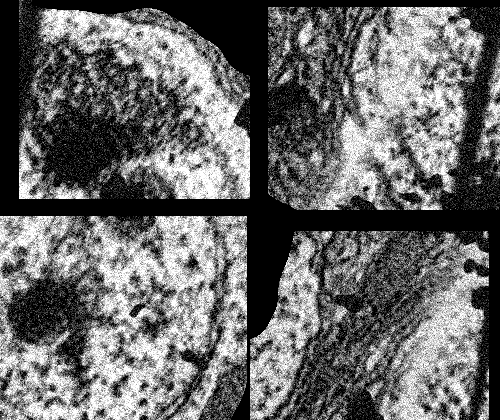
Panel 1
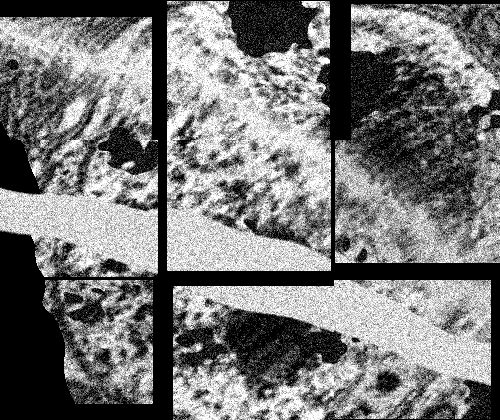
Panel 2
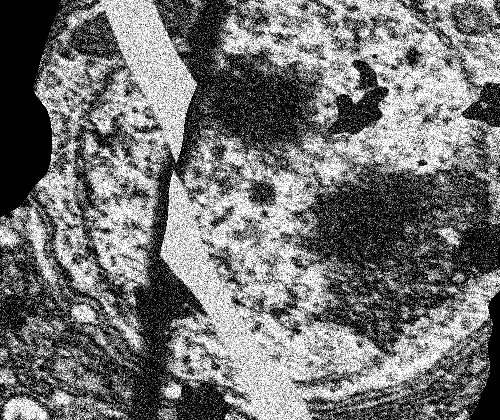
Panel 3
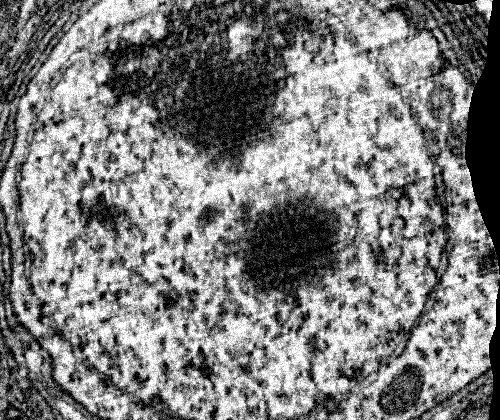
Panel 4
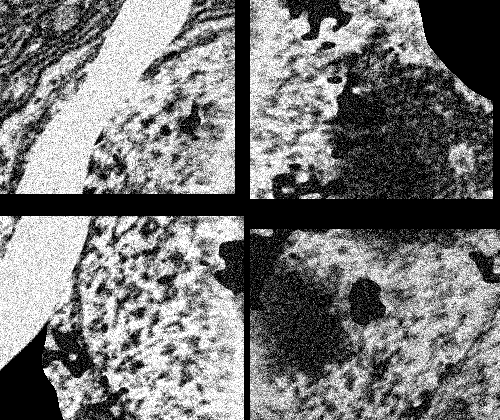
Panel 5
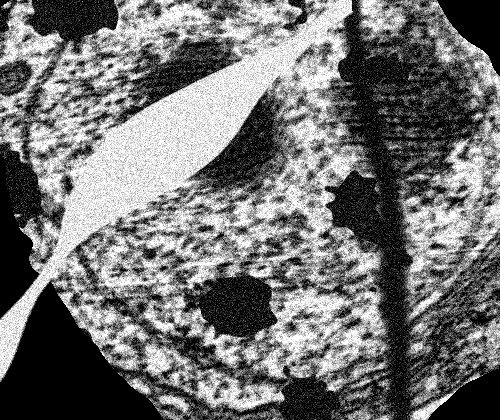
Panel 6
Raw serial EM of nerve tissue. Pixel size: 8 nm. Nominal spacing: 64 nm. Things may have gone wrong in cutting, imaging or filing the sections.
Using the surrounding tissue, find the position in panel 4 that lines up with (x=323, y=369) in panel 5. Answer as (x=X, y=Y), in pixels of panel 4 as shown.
(x=340, y=248)

